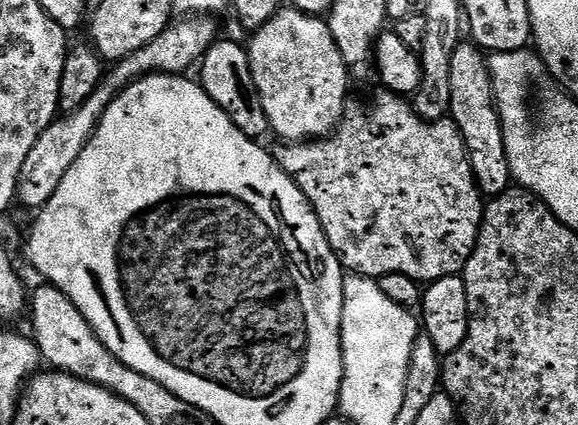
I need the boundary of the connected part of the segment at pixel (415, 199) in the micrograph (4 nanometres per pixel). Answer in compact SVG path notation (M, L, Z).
M388 92L380 93L374 96L370 106L350 101L346 105L345 115L341 117L340 124L332 134L316 140L281 144L281 147L275 150L277 163L281 165L281 171L292 178L293 183L301 189L303 196L311 204L319 224L327 236L329 246L346 271L362 274L364 278L378 280L388 274L402 274L411 276L411 280L422 284L428 284L452 274L460 275L477 243L483 213L483 195L477 188L476 180L473 179L463 136L452 118L446 116L437 122L426 122L425 119L417 115L412 105L404 97Z

